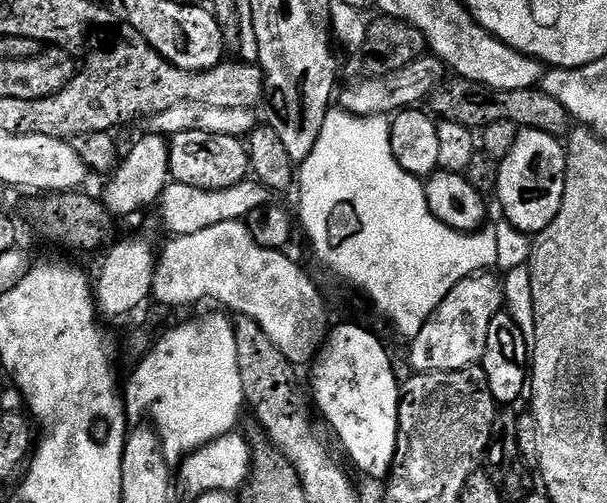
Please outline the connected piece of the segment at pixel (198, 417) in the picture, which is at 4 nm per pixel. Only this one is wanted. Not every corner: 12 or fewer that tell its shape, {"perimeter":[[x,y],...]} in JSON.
{"perimeter":[[234,322],[158,338],[126,382],[169,464],[239,427]]}

